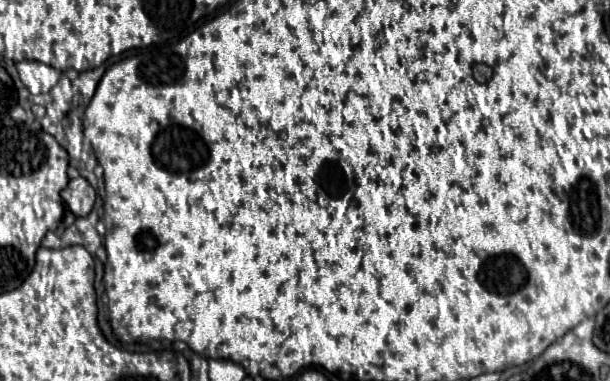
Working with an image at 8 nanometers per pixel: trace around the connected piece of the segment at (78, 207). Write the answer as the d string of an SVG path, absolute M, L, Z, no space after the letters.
M79 176L69 182L69 186L61 192L61 198L65 200L69 210L77 218L83 218L91 212L91 208L95 204L95 190L91 188L91 184L85 178Z

